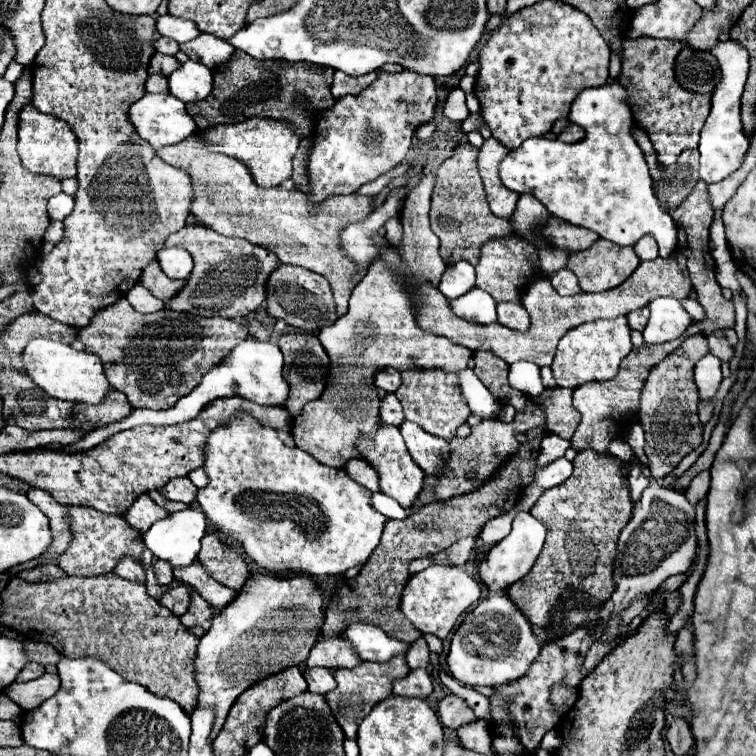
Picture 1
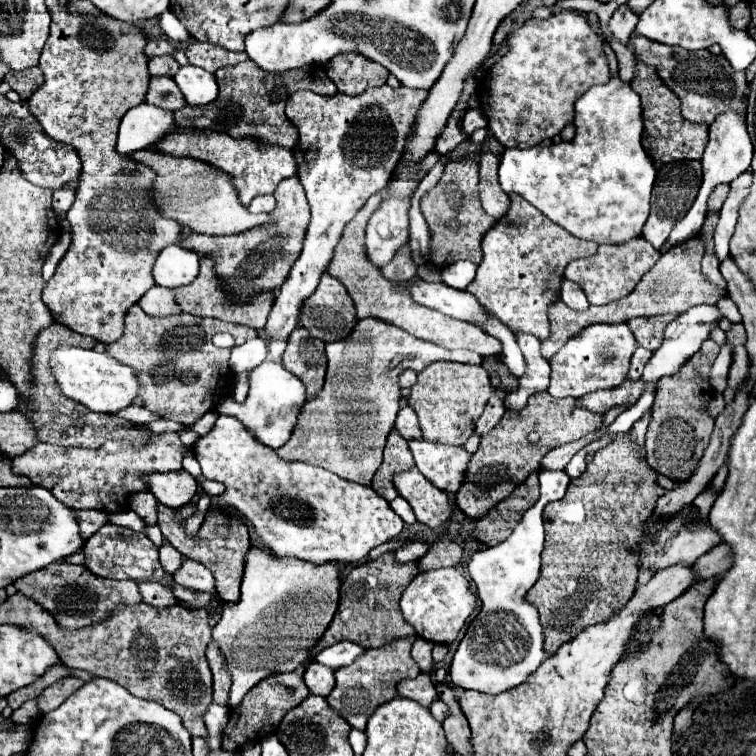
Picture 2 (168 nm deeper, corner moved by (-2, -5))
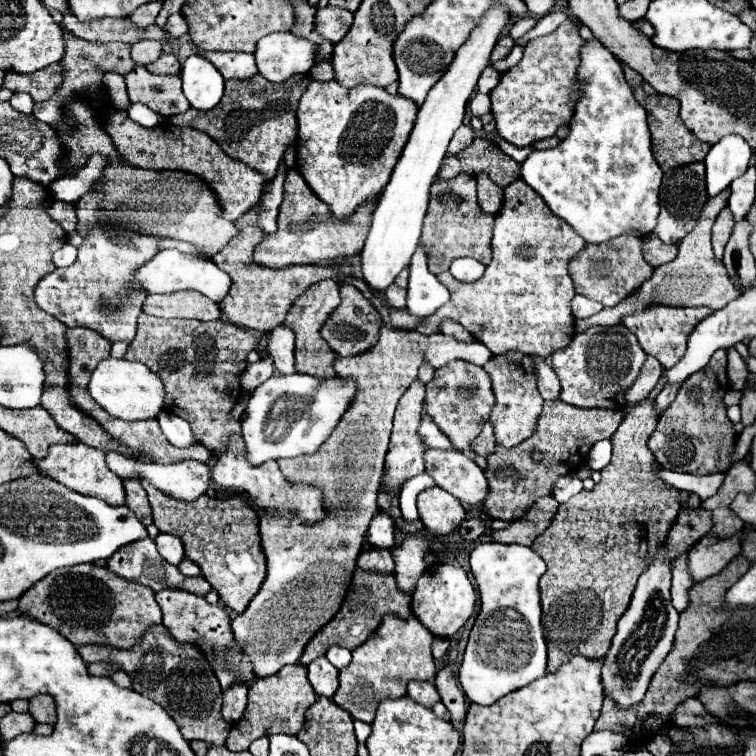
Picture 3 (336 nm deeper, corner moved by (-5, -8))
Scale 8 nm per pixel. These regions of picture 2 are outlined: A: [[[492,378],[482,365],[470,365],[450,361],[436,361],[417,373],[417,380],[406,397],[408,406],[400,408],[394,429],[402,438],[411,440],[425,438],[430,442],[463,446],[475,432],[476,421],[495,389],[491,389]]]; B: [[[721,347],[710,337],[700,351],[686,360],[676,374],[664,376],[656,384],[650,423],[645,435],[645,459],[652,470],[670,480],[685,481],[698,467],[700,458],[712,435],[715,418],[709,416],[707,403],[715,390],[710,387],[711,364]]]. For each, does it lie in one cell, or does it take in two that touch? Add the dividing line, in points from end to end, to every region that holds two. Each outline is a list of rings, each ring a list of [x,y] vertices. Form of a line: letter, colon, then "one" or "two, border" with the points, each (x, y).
A: two, border (409, 405), (415, 413), (419, 432), (422, 436)
B: one

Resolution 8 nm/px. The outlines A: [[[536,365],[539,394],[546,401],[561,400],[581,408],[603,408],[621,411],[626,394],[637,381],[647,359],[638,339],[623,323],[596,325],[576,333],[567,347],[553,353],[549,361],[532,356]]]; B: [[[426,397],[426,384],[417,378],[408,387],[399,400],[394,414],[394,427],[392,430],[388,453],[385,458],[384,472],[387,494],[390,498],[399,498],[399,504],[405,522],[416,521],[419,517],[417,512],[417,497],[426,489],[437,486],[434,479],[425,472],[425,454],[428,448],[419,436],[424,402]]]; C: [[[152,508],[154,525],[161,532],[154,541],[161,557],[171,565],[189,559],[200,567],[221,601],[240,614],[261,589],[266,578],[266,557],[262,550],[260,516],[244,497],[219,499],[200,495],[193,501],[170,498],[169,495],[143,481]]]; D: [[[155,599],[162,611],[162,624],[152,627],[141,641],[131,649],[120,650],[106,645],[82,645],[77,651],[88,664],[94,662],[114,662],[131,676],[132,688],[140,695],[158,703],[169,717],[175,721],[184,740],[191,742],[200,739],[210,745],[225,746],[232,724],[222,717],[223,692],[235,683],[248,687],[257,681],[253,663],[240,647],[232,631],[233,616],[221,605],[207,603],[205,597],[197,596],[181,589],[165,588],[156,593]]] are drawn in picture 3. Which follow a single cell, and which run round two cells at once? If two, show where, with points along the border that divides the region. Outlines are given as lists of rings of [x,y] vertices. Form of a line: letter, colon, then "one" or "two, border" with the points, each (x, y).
A: two, border (549, 361), (549, 366), (556, 375), (561, 388), (560, 399)
B: two, border (424, 471), (409, 478), (399, 489), (398, 497)
C: two, border (161, 532), (174, 534), (182, 543), (183, 553), (186, 557)
D: two, border (162, 623), (175, 640), (189, 642), (205, 655), (223, 691)

